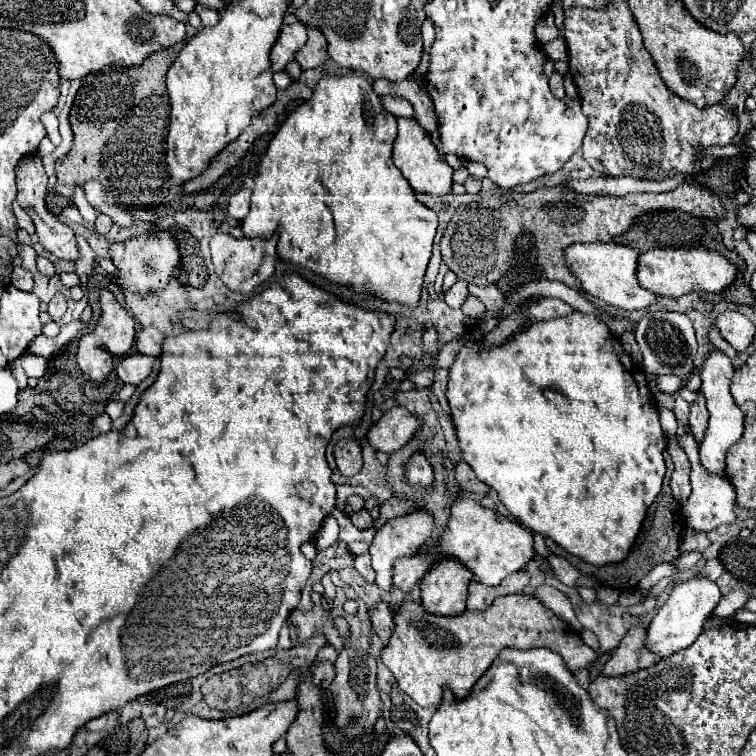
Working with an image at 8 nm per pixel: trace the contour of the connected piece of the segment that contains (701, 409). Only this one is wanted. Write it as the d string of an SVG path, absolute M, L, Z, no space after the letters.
M698 390L698 398L692 402L690 406L692 414L690 414L690 426L692 426L692 434L696 436L696 440L702 440L706 424L708 424L708 410L706 410L706 398L702 394L702 390Z

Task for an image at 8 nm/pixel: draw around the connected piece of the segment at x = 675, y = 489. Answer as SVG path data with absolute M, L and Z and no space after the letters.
M668 442L668 452L674 460L674 474L672 474L672 480L670 480L670 486L672 486L672 494L674 498L684 504L690 494L692 494L692 486L690 486L690 460L688 456L684 454L684 450L680 450L676 446L676 442Z

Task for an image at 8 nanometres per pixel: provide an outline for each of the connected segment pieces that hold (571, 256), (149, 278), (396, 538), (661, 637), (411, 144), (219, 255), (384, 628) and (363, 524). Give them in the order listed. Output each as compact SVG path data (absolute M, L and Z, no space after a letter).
M596 242L596 244L570 244L564 250L566 268L580 280L580 286L584 292L588 292L592 298L596 298L602 304L610 304L614 308L622 310L640 310L656 302L656 294L644 290L636 282L636 258L638 252L616 244L616 242Z
M160 232L150 240L128 240L120 248L112 248L112 262L118 266L118 280L124 288L136 294L150 294L164 288L168 278L178 274L180 252L174 238L168 232Z
M412 512L412 514L400 516L400 518L388 520L374 534L374 540L370 544L370 556L372 556L372 568L376 570L376 584L382 590L388 592L392 588L392 572L394 572L392 566L394 566L394 562L398 558L404 558L404 556L414 554L424 544L424 540L430 536L432 526L434 526L434 520L432 520L432 516L428 512Z
M692 576L682 584L676 584L664 602L664 606L658 610L658 614L652 618L648 628L648 642L646 646L654 650L660 658L668 658L676 650L682 650L690 646L698 634L704 628L704 622L710 618L712 610L718 606L722 598L722 592L714 580L708 576Z
M396 116L396 124L398 124L398 136L394 140L394 156L392 156L394 164L400 168L400 172L406 176L406 180L412 184L416 192L448 194L452 188L452 168L438 154L438 150L430 142L428 132L414 118Z
M216 234L210 240L210 254L216 268L216 274L224 282L224 286L232 292L240 292L250 296L254 288L258 288L262 282L266 282L274 274L276 266L276 238L264 240L264 238L232 238L230 234Z
M380 604L372 614L370 614L370 620L372 620L372 626L376 630L376 634L380 636L380 640L386 644L390 634L392 634L392 626L394 626L394 620L392 620L392 610L388 604Z
M362 508L360 512L356 512L356 514L352 514L350 516L350 520L354 522L354 526L356 528L360 528L360 530L364 530L364 528L370 528L372 526L372 516L368 514L368 510L366 508Z

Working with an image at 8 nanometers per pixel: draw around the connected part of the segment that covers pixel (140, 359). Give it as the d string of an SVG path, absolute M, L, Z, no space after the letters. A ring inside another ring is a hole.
M138 352L126 354L118 360L116 374L124 384L138 386L152 372L152 366L154 366L156 360L158 360L156 356L144 356L144 354L138 354Z

